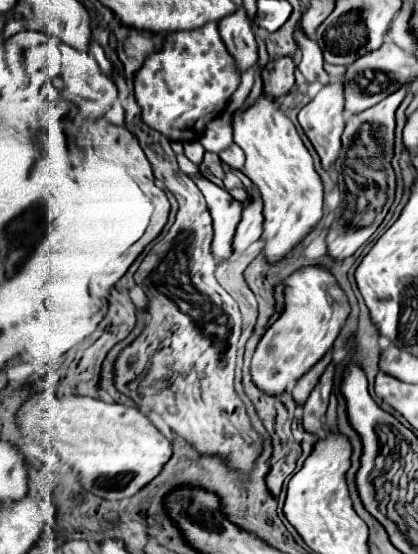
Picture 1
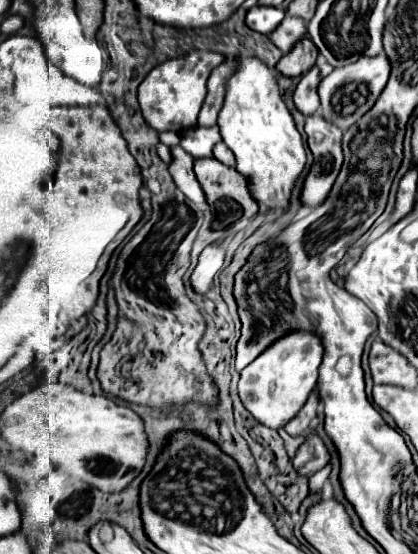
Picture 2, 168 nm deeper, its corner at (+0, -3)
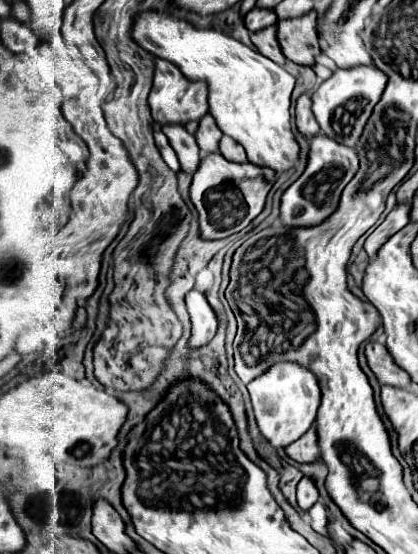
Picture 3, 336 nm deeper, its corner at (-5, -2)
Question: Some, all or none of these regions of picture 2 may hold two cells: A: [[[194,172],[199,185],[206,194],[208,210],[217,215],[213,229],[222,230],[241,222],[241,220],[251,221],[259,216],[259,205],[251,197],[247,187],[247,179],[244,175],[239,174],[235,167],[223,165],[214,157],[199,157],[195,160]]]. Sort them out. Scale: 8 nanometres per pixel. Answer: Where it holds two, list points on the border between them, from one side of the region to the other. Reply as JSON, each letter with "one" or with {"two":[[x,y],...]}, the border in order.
{"A":"one"}

